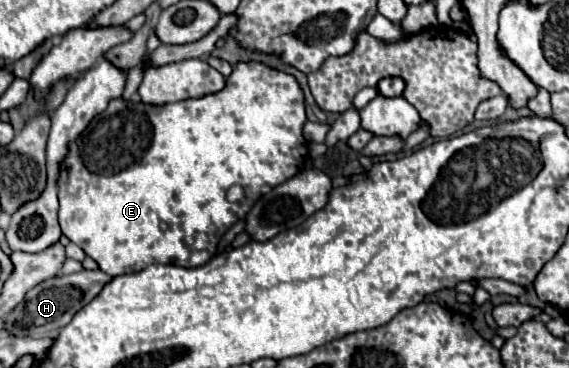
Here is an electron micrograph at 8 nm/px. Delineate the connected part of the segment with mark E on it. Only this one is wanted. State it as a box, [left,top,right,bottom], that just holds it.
[59,63,309,275]

